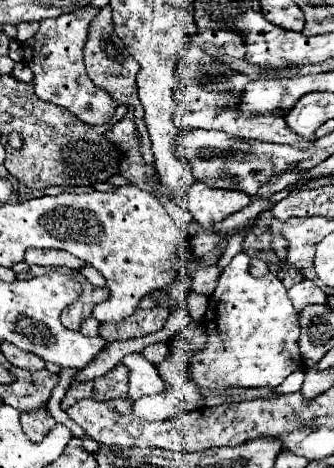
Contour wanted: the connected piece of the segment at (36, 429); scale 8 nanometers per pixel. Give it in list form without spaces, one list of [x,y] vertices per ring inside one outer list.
[[[36,411],[36,413],[22,413],[20,415],[20,423],[22,423],[22,431],[28,435],[30,441],[40,443],[46,433],[56,425],[54,417],[48,411]]]

